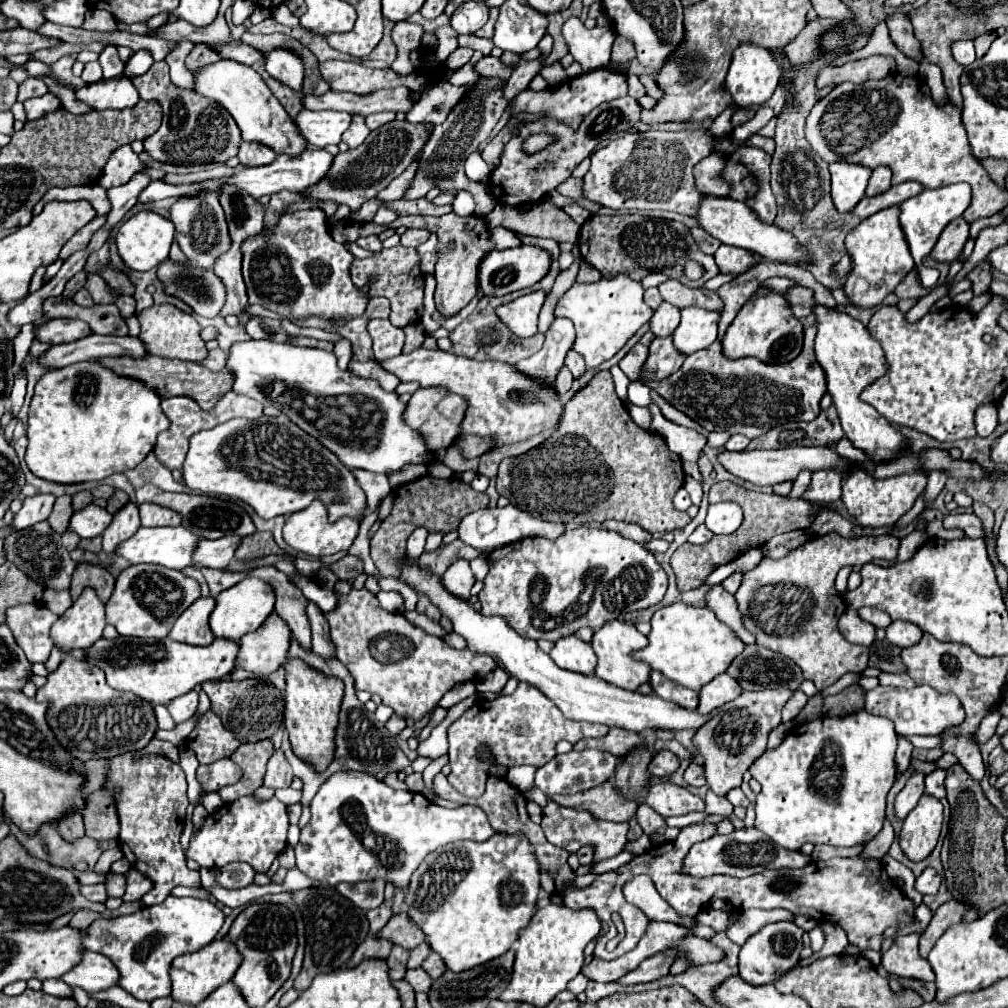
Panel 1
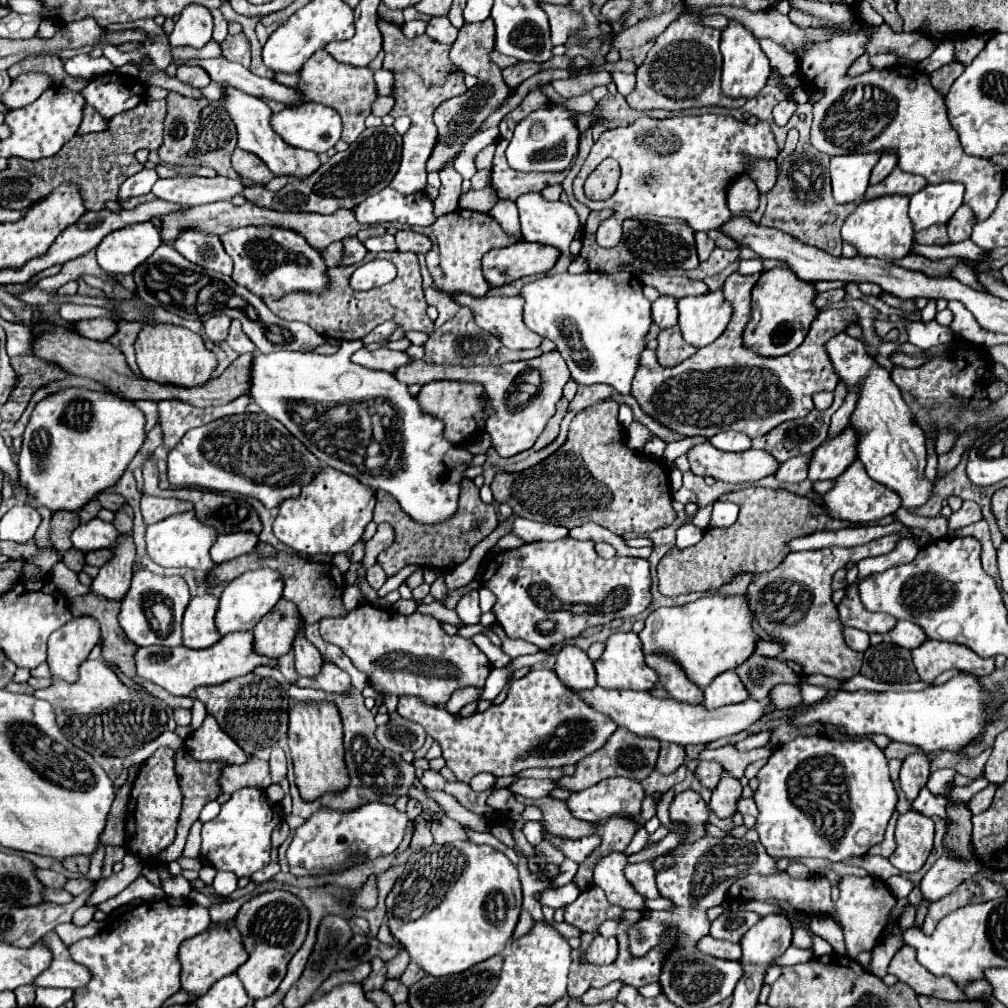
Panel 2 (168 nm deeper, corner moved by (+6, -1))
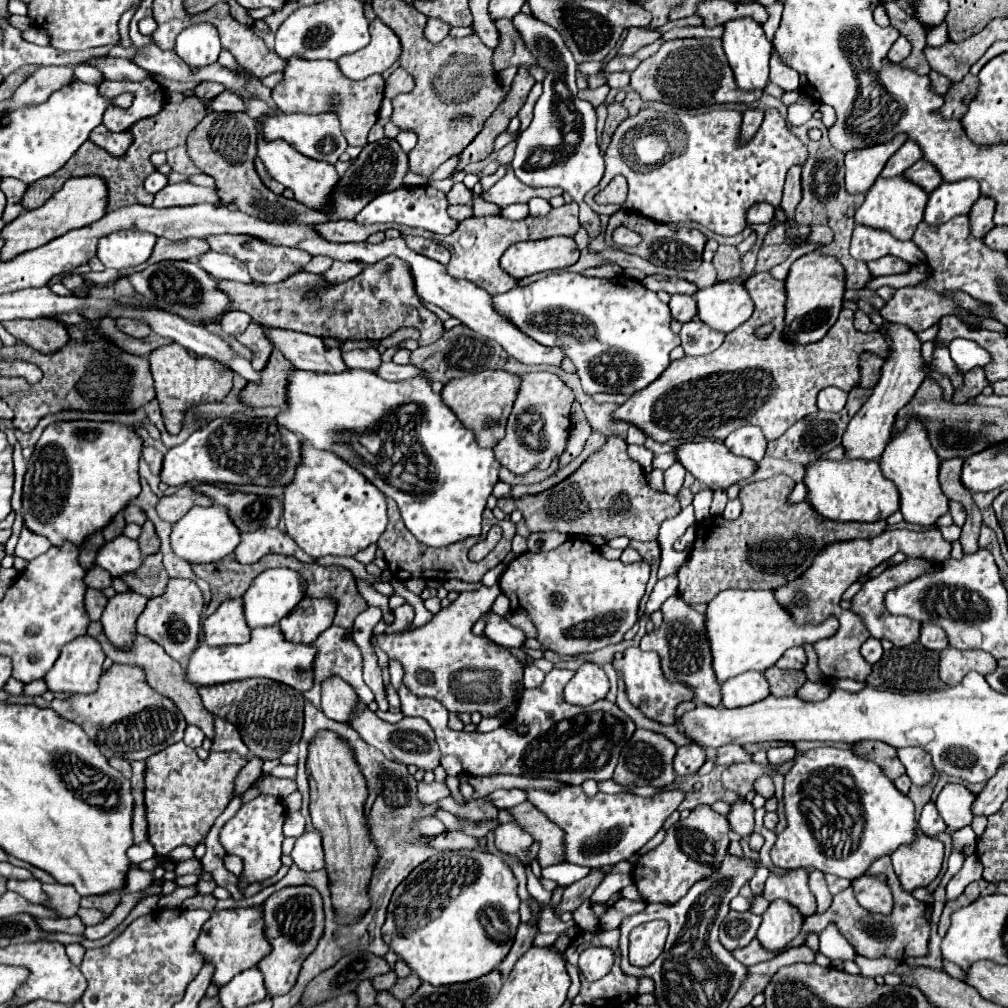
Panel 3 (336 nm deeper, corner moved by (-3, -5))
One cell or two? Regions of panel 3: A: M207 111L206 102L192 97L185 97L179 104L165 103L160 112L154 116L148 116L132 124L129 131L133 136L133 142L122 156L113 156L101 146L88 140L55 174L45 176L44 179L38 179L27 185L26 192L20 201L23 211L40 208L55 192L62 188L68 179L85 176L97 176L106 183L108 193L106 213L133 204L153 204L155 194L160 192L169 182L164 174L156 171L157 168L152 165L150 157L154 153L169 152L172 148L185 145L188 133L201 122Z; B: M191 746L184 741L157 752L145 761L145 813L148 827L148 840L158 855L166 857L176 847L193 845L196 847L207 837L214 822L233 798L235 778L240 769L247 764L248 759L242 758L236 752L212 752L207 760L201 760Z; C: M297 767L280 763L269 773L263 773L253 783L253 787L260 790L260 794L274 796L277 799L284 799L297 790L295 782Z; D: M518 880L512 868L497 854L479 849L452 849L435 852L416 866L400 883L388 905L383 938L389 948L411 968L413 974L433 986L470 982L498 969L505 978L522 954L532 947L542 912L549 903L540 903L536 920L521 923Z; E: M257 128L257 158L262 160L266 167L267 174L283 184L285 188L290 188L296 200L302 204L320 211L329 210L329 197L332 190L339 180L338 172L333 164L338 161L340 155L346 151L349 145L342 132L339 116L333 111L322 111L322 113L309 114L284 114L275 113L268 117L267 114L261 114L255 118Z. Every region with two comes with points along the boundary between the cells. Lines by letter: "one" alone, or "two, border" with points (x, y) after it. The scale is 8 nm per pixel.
A: two, border (155, 171), (143, 181), (142, 185), (146, 192), (154, 195)
B: one
C: two, border (263, 774), (271, 773), (294, 781)
D: two, border (521, 923), (517, 928), (505, 958), (497, 968)
E: two, border (268, 117), (262, 126), (263, 135), (267, 139), (284, 139), (304, 155), (332, 164)

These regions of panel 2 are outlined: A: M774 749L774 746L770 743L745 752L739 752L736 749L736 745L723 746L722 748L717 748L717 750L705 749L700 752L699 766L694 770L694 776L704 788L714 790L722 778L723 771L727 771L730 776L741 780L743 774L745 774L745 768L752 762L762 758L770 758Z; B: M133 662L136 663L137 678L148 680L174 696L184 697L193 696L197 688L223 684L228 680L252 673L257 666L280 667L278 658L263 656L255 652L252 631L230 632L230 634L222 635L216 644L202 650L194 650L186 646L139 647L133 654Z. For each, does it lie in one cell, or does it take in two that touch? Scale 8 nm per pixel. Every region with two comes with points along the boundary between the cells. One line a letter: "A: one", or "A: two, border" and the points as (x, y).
A: two, border (700, 760), (715, 759), (724, 770)
B: one

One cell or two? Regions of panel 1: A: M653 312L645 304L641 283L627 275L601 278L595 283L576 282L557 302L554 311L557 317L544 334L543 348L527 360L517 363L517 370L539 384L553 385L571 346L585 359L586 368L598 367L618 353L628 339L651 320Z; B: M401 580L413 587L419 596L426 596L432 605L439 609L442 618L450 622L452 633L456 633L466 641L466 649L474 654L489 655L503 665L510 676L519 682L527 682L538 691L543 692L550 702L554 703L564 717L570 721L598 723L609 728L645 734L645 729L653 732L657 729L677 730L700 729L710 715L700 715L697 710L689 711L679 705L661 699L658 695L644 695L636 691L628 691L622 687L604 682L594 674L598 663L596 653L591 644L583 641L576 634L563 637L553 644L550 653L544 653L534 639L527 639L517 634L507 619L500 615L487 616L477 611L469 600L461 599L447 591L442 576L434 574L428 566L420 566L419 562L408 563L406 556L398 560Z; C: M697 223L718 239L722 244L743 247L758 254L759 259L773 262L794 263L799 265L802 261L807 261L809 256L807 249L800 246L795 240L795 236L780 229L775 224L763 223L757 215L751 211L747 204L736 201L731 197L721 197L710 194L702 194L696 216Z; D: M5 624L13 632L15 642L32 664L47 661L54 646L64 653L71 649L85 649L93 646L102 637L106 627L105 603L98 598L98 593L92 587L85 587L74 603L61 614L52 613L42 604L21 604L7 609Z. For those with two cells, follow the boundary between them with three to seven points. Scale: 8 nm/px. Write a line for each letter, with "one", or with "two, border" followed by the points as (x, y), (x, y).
A: two, border (557, 317), (565, 317), (572, 323), (575, 330), (574, 345)
B: two, border (549, 654), (548, 656), (562, 668), (573, 670), (577, 673), (593, 674)
C: one
D: two, border (58, 616), (49, 629), (54, 645)

